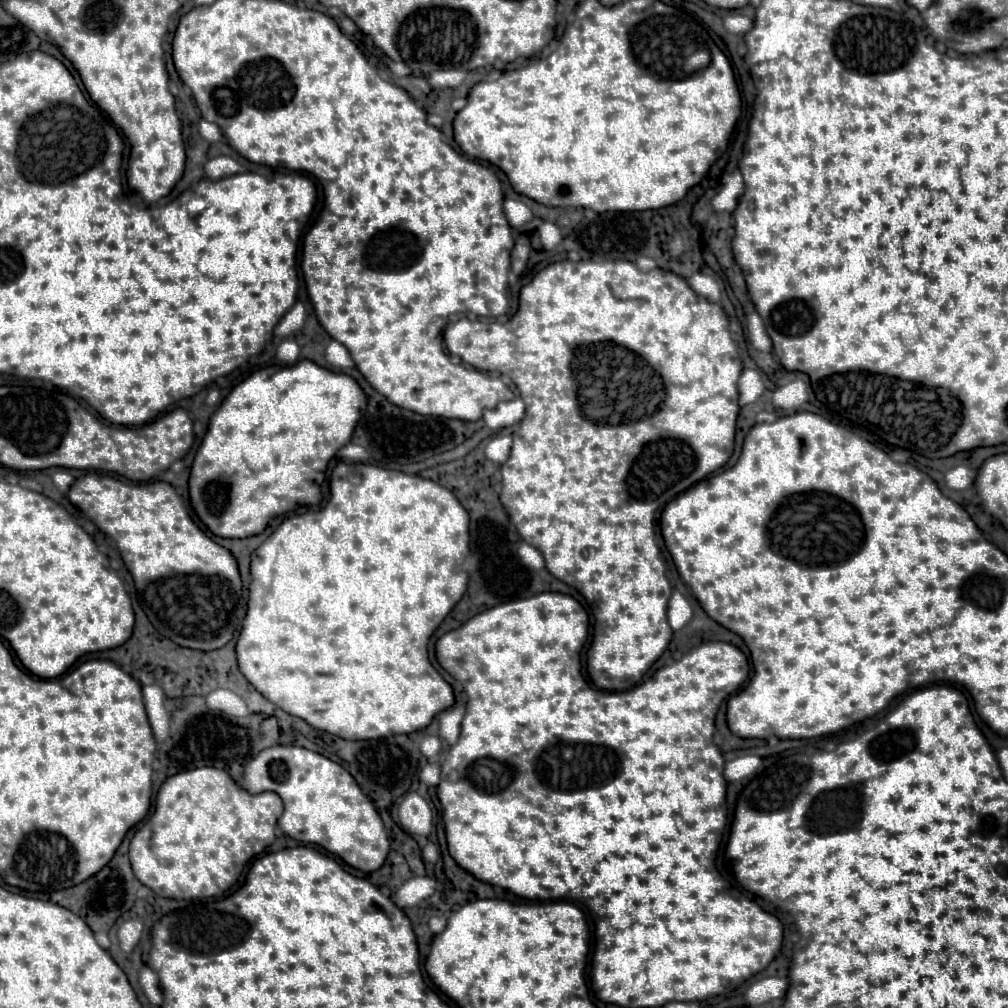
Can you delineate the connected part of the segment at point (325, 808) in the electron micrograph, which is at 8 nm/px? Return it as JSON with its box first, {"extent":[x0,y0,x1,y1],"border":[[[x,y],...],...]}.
{"extent":[244,746,390,872],"border":[[[272,746],[262,750],[244,770],[244,788],[252,794],[272,790],[276,792],[284,802],[284,812],[279,819],[278,825],[284,834],[298,842],[318,844],[330,854],[344,860],[348,866],[362,870],[362,872],[374,872],[378,870],[390,851],[390,839],[384,832],[384,824],[372,806],[372,802],[364,796],[356,780],[344,770],[340,764],[328,760],[322,754],[316,754],[312,750],[300,748],[300,746]]]}

